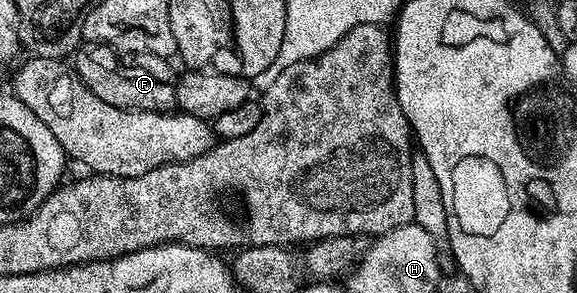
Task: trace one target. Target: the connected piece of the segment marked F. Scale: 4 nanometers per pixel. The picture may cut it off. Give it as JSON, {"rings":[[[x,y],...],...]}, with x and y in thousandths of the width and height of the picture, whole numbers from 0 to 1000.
{"rings":[[[146,143],[137,171],[127,191],[128,253],[137,259],[149,297],[161,321],[175,331],[175,345],[182,345],[198,365],[213,365],[220,379],[288,379],[295,382],[305,362],[303,348],[303,287],[307,280],[307,242],[302,242],[291,205],[272,195],[270,188],[256,188],[251,174],[229,171],[227,188],[205,188],[198,157],[184,147],[153,147]]]}

